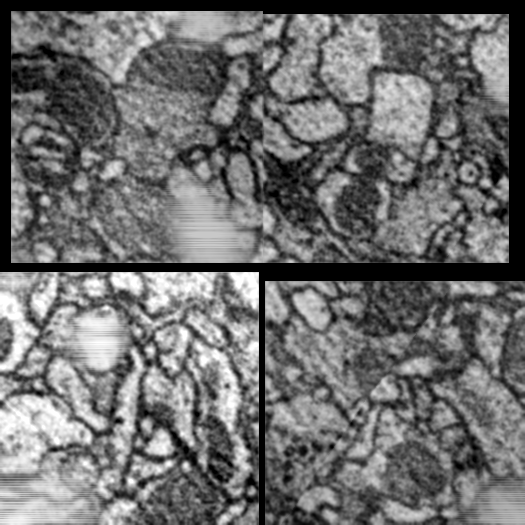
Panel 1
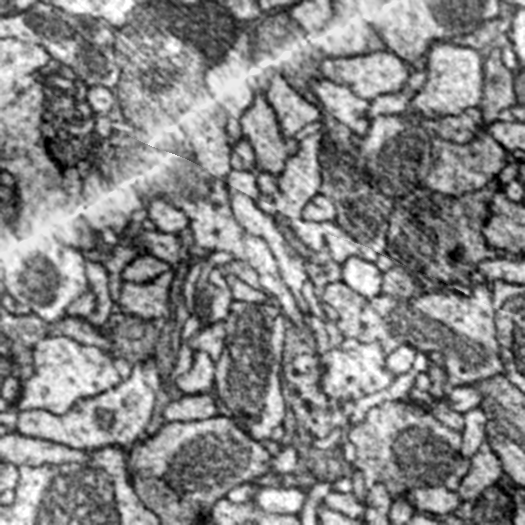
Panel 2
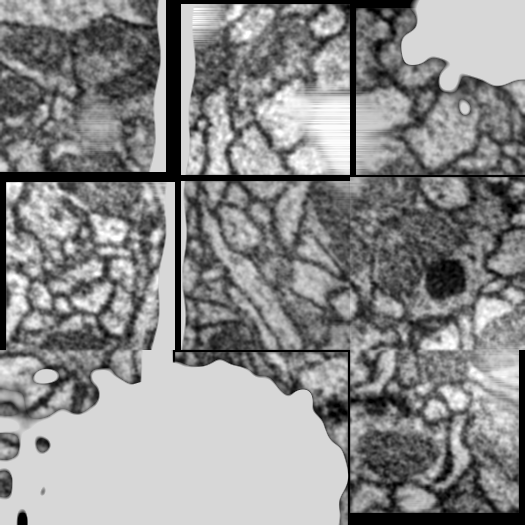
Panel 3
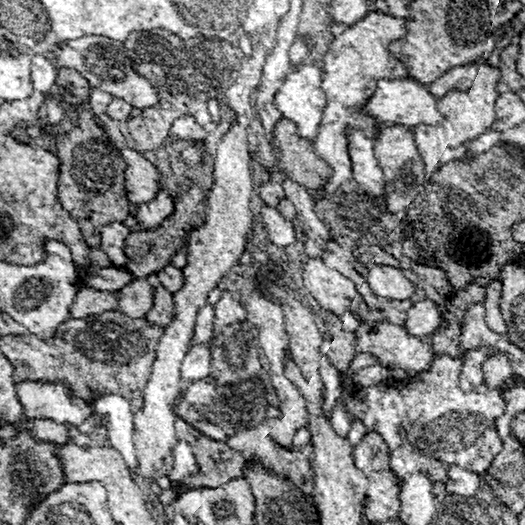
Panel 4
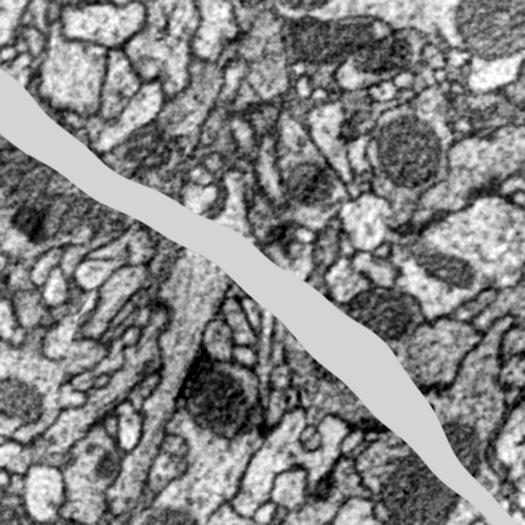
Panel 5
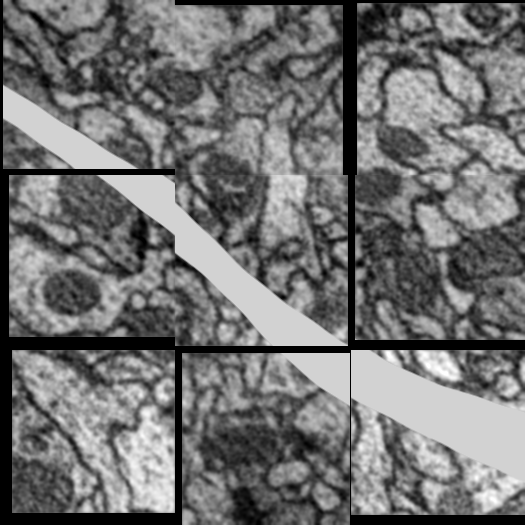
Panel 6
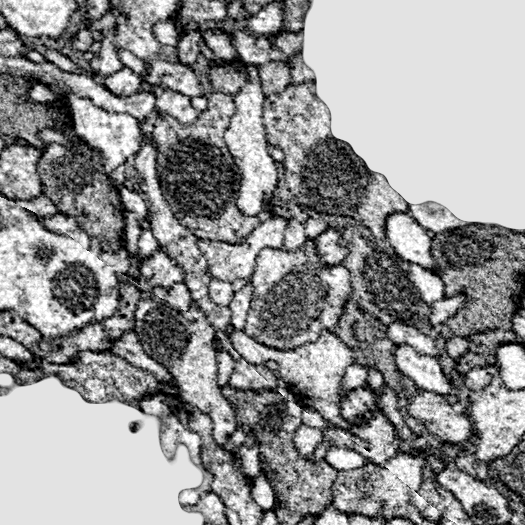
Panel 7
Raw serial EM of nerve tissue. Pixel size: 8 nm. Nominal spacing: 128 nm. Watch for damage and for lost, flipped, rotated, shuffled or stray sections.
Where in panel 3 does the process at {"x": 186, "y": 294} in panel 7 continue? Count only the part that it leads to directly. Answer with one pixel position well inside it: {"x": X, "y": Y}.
{"x": 92, "y": 298}

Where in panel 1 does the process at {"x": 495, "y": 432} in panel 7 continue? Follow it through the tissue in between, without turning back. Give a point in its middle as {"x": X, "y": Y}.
{"x": 407, "y": 466}

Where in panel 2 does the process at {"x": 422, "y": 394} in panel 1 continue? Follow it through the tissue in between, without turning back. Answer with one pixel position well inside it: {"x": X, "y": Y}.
{"x": 437, "y": 375}

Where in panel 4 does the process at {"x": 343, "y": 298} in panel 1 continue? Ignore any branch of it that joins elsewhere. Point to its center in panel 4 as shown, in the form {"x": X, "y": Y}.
{"x": 436, "y": 288}

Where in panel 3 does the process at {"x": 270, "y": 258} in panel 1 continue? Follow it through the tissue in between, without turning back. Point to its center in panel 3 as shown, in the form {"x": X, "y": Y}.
{"x": 309, "y": 248}

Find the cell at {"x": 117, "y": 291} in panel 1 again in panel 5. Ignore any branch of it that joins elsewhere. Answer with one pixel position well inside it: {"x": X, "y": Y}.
{"x": 324, "y": 120}

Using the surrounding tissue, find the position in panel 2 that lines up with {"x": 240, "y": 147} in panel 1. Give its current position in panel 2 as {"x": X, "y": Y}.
{"x": 253, "y": 90}

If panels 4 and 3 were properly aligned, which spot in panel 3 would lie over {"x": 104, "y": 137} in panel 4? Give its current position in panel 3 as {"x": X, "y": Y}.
{"x": 46, "y": 134}

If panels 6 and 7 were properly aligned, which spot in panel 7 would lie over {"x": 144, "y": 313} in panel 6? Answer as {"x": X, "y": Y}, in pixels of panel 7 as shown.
{"x": 146, "y": 312}

